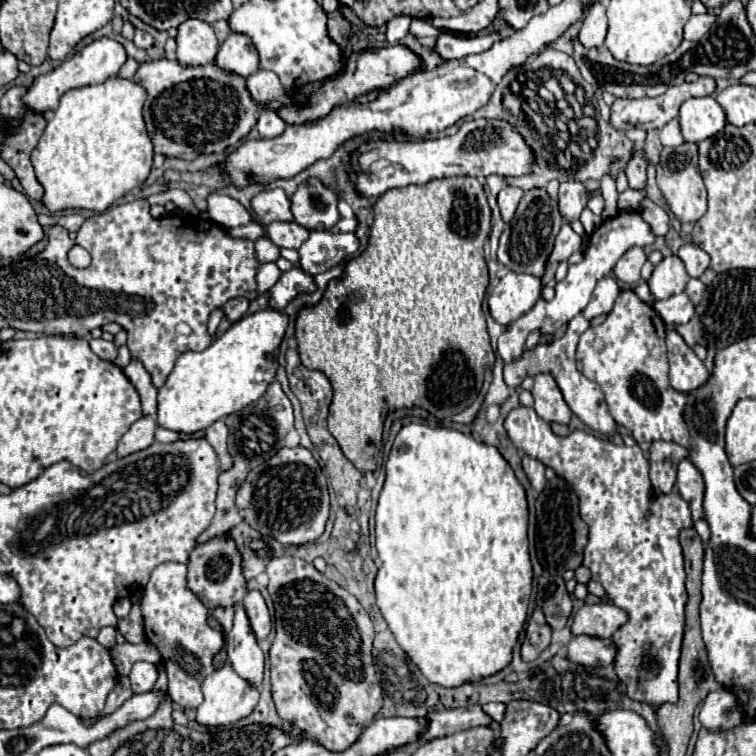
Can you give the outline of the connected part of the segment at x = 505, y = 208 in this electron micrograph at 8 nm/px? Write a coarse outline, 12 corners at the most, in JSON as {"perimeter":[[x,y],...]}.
{"perimeter":[[506,187],[498,193],[504,223],[514,217],[524,191]]}

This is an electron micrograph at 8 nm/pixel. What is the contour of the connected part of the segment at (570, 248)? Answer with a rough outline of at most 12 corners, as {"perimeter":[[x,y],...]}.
{"perimeter":[[564,223],[550,263],[566,261],[580,247],[582,237]]}

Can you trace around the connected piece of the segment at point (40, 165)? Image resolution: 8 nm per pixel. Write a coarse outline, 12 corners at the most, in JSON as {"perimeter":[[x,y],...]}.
{"perimeter":[[144,87],[64,93],[30,155],[50,213],[146,181]]}

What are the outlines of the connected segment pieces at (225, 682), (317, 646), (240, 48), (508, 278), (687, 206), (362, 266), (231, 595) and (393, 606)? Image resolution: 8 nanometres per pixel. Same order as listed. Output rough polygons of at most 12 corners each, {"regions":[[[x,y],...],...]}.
{"regions":[[[230,663],[202,681],[196,721],[230,725],[252,713],[258,689]],[[270,559],[280,717],[344,751],[382,709],[372,621]],[[242,33],[222,43],[214,63],[242,77],[258,69],[256,49]],[[508,271],[488,295],[496,323],[510,325],[540,299],[542,281]],[[696,143],[664,147],[656,183],[680,223],[706,213]],[[476,177],[380,195],[296,317],[328,431],[464,411],[494,365]],[[232,539],[198,545],[188,589],[208,607],[234,607],[246,579]],[[408,423],[376,605],[428,681],[510,663],[532,565],[496,447]]]}

